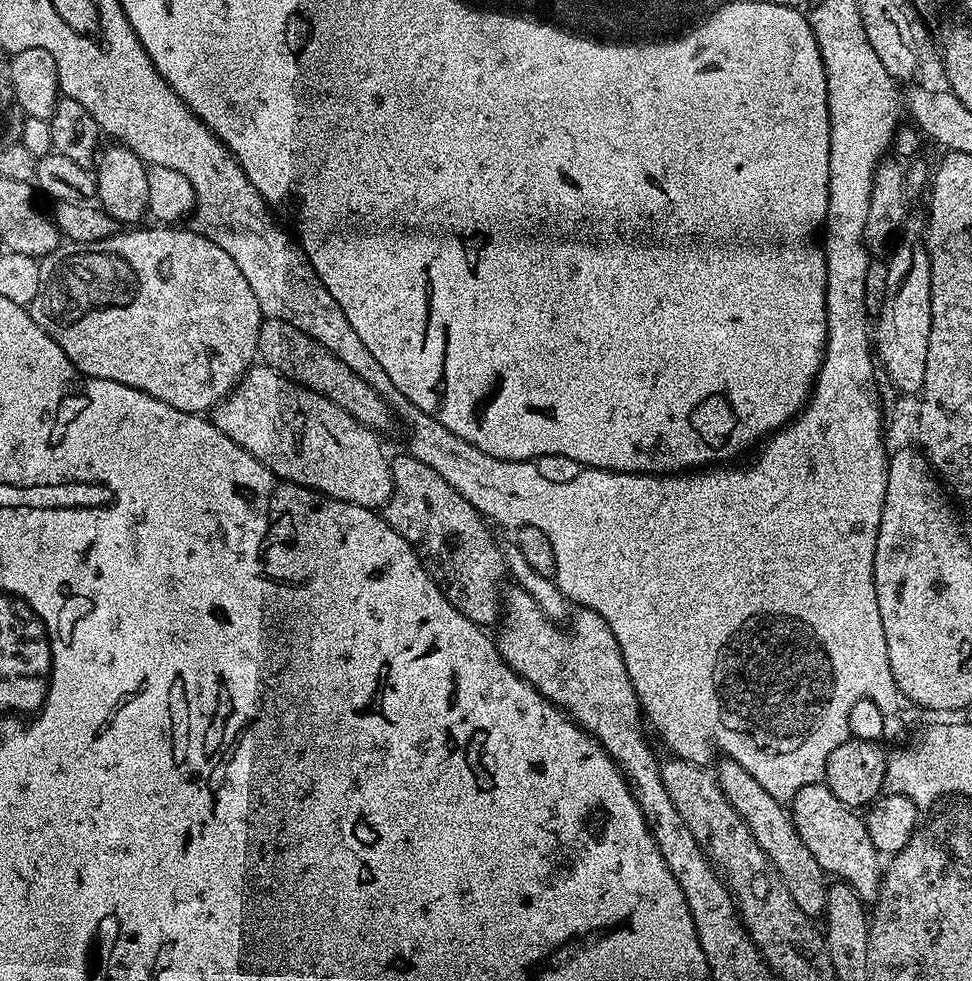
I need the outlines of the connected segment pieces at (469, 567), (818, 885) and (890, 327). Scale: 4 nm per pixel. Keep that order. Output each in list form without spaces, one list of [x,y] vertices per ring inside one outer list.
[[[403,454],[391,461],[392,470],[392,493],[387,504],[382,509],[382,515],[386,523],[394,529],[416,551],[420,559],[420,565],[430,574],[430,578],[440,587],[442,594],[466,618],[470,618],[475,624],[481,626],[495,625],[502,616],[502,588],[500,583],[506,580],[504,563],[504,549],[492,537],[492,532],[487,528],[485,517],[481,516],[446,478],[438,474],[426,462],[418,462],[410,454]]]
[[[723,757],[721,761],[718,768],[714,770],[719,788],[726,795],[727,801],[734,806],[734,810],[746,822],[750,834],[754,834],[754,842],[762,846],[762,850],[786,882],[786,890],[790,890],[790,898],[798,902],[798,910],[802,910],[807,916],[823,917],[830,884],[822,866],[818,866],[818,861],[814,859],[814,854],[806,850],[806,842],[798,838],[789,809],[772,794],[763,790],[762,786],[751,778],[738,762],[728,757]]]
[[[923,243],[908,252],[908,268],[904,264],[889,263],[889,282],[885,301],[874,320],[874,356],[879,367],[890,374],[890,381],[900,394],[919,393],[926,378],[926,350],[930,350],[930,270],[932,258]]]

